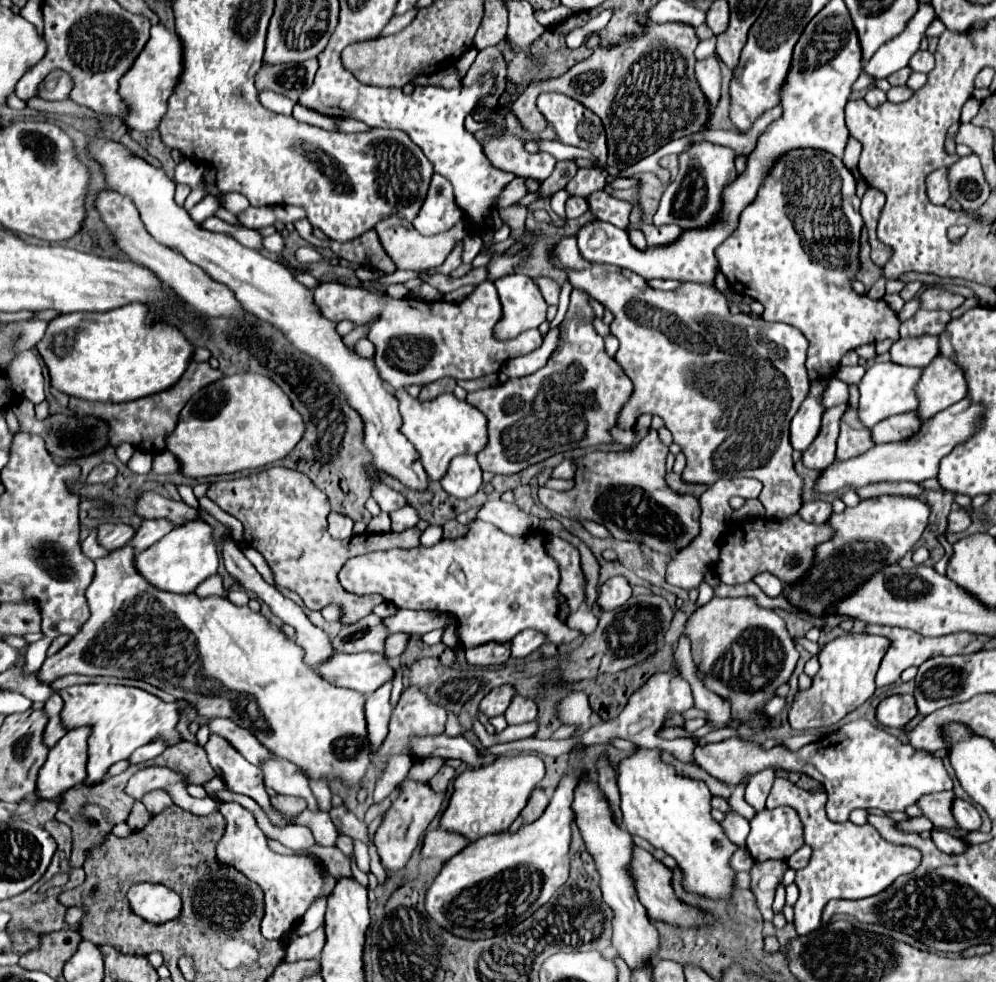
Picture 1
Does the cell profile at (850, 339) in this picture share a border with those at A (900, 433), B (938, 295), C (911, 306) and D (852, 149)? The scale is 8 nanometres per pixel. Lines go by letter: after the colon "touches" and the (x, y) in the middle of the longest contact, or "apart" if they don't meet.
A: apart
B: touches (935, 309)
C: touches (907, 319)
D: touches (845, 165)

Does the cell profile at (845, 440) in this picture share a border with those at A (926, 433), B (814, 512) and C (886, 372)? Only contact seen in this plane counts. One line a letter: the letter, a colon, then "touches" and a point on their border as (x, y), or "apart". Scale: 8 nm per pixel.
A: touches (854, 456)
B: apart
C: touches (861, 421)

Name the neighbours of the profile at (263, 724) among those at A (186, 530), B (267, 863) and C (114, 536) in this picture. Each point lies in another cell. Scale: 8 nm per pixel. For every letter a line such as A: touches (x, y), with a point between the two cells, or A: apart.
A: touches (154, 586)
B: apart
C: touches (118, 548)

